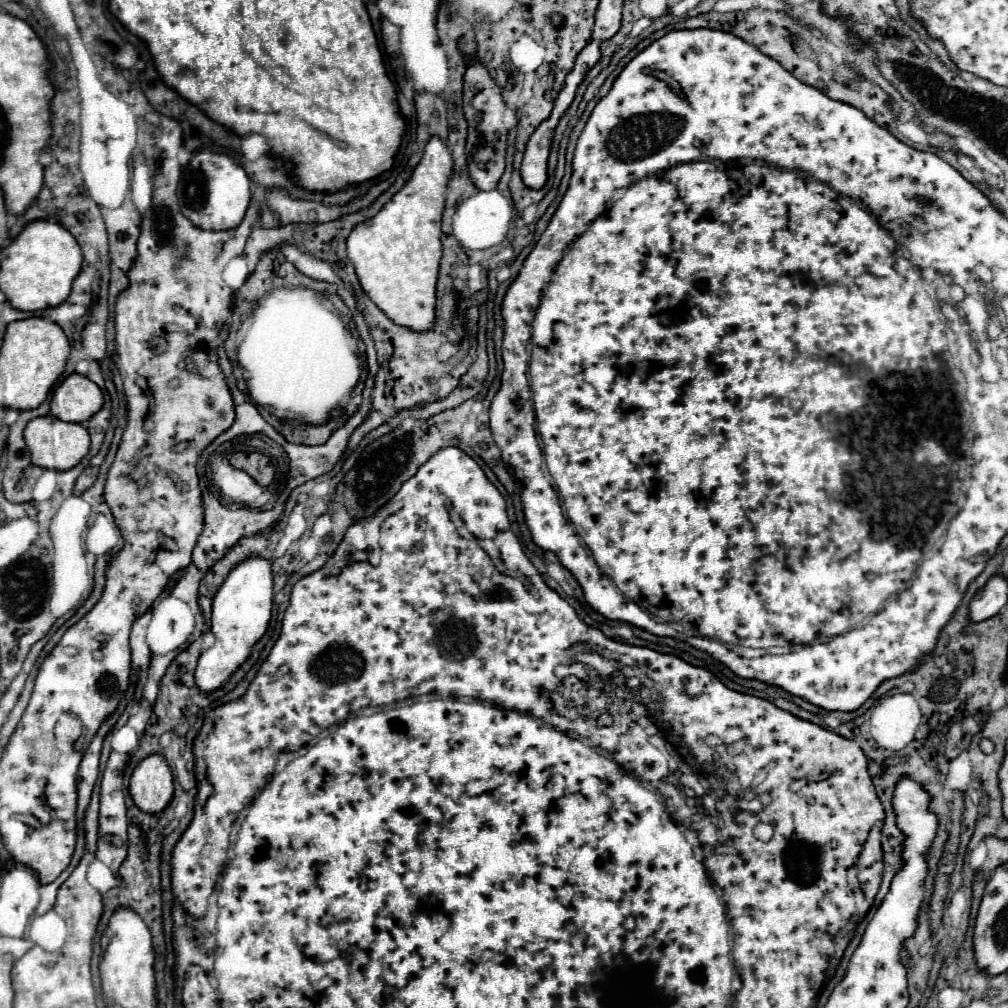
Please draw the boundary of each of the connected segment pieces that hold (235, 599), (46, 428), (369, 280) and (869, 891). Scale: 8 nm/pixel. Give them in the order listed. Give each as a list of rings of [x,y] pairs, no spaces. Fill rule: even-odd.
[[[248,556],[244,562],[236,564],[222,586],[218,588],[212,600],[212,620],[210,630],[214,634],[214,644],[200,654],[200,662],[196,666],[196,684],[202,692],[212,692],[220,688],[236,668],[250,656],[252,646],[264,636],[274,598],[274,582],[272,582],[272,562],[262,556]]]
[[[52,414],[44,416],[44,418],[30,420],[24,430],[24,440],[32,454],[32,464],[40,466],[40,468],[52,468],[52,470],[74,468],[90,450],[90,434],[82,424],[62,422]]]
[[[430,136],[424,154],[408,182],[382,210],[352,228],[346,238],[346,254],[356,268],[364,292],[396,324],[424,332],[434,322],[436,280],[442,256],[440,220],[444,192],[452,176],[452,156],[438,136]]]
[[[880,860],[858,872],[858,882],[860,882],[860,888],[864,892],[864,896],[866,896],[868,902],[872,902],[874,896],[877,895],[882,882],[883,869],[884,864]]]

